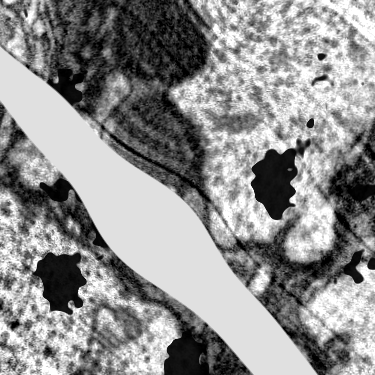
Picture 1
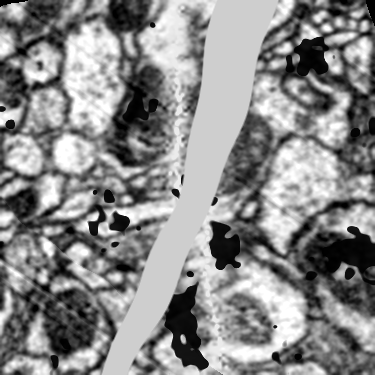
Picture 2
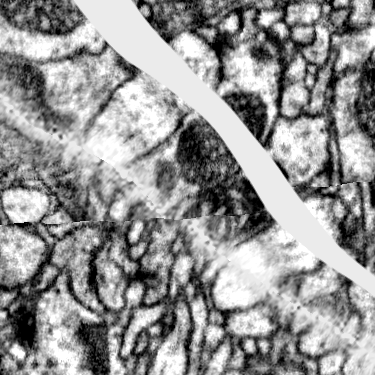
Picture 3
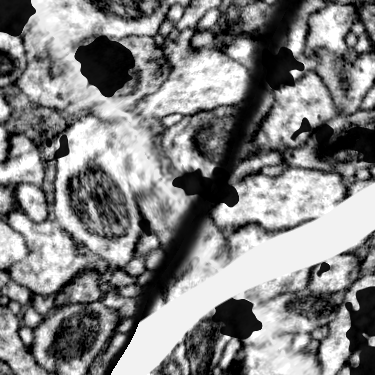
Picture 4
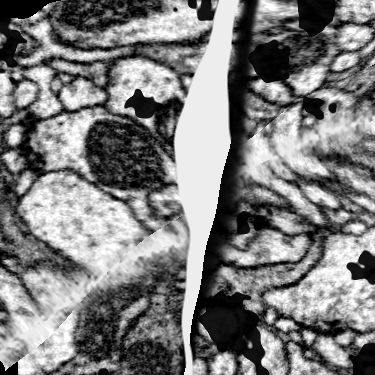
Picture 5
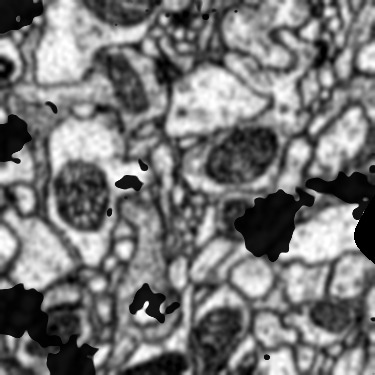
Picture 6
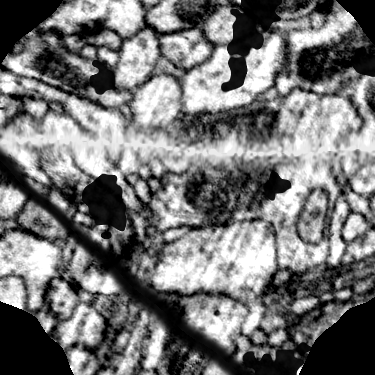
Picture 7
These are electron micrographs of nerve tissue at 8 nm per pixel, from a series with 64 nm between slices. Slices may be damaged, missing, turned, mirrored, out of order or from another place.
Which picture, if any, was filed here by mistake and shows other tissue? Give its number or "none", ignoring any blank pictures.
1

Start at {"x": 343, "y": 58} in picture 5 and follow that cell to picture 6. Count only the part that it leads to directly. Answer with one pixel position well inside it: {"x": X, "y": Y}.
{"x": 305, "y": 355}

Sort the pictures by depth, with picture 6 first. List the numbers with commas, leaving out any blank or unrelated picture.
6, 4, 2, 7, 3, 5

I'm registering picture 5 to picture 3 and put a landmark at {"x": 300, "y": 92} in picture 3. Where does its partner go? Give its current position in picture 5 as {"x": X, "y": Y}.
{"x": 80, "y": 87}

